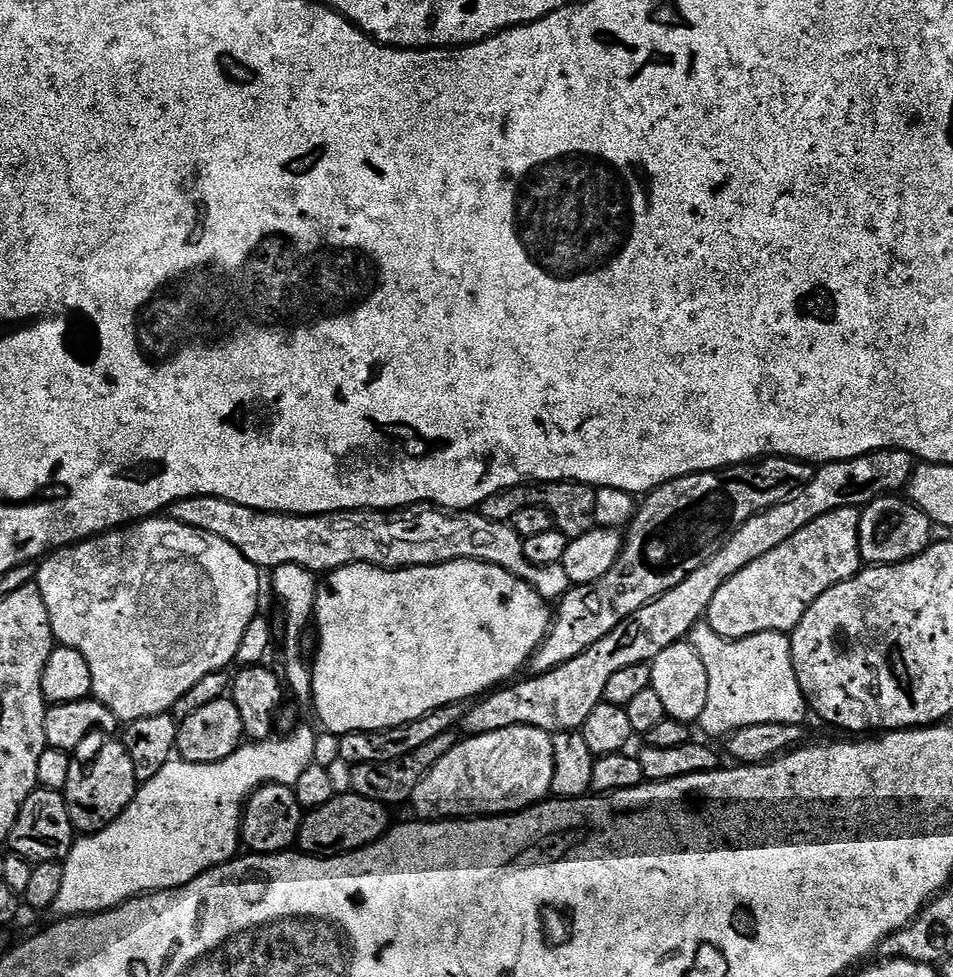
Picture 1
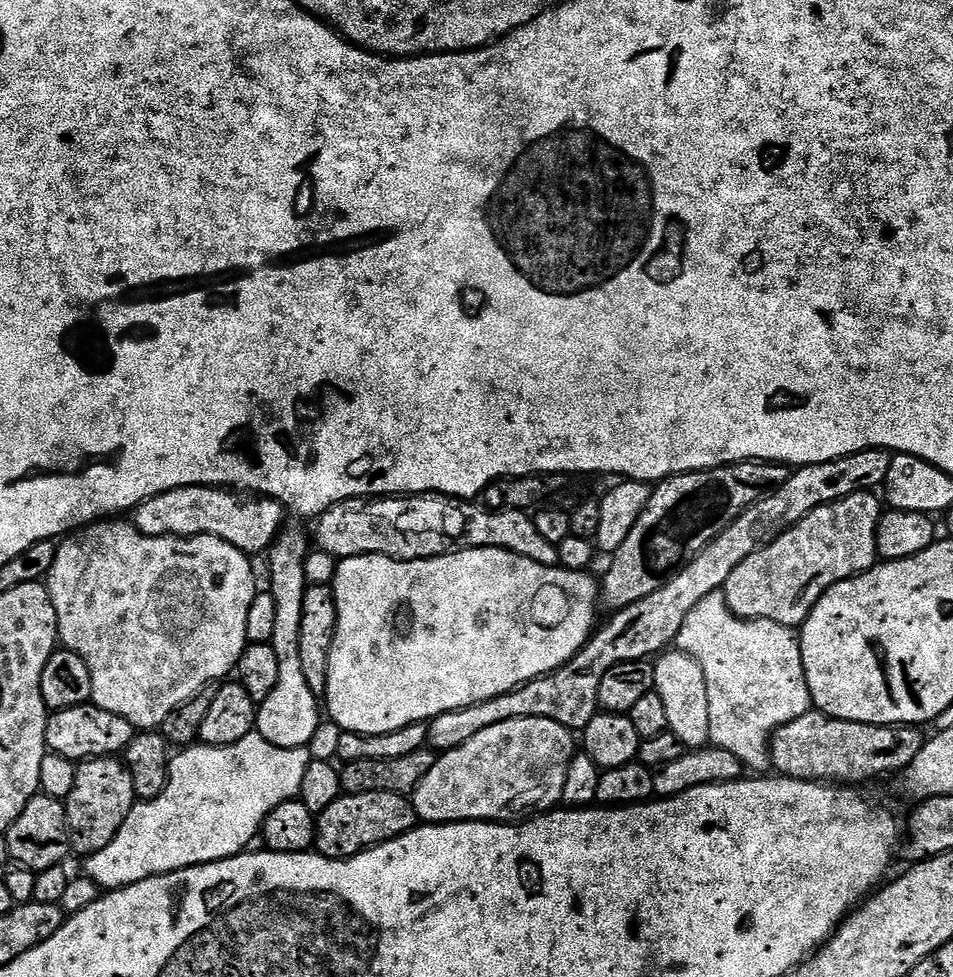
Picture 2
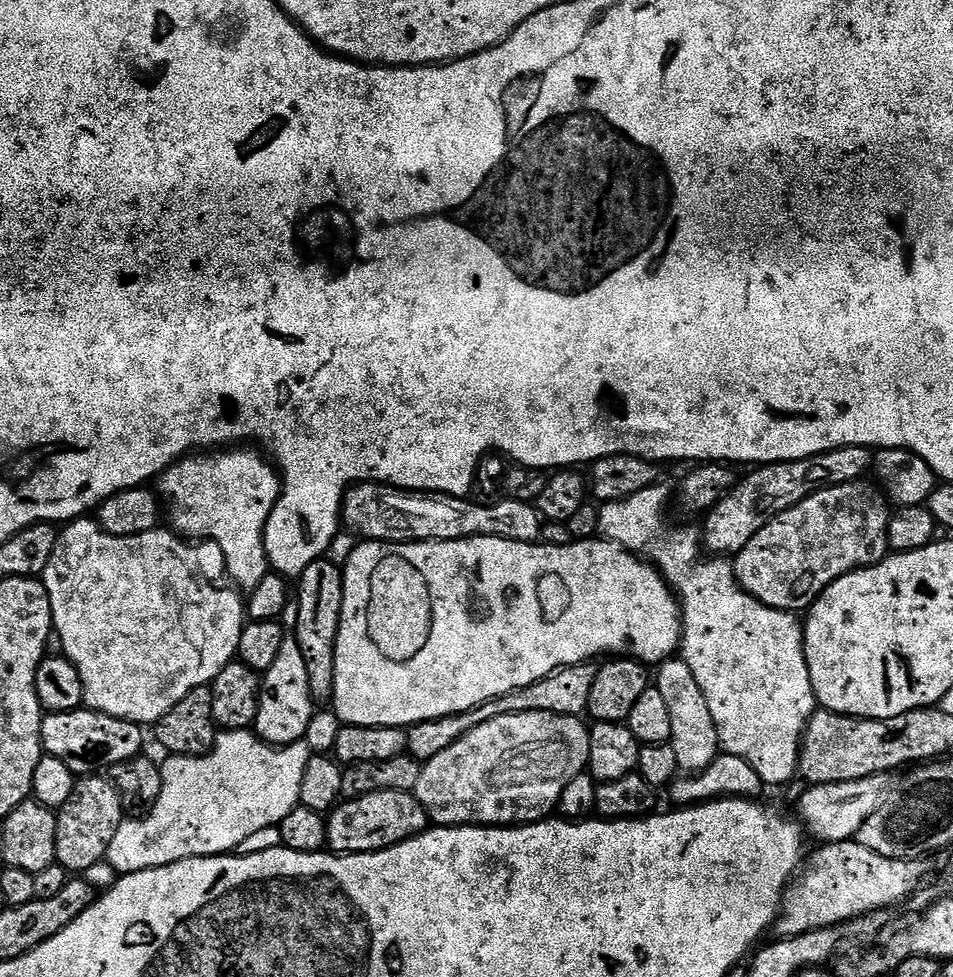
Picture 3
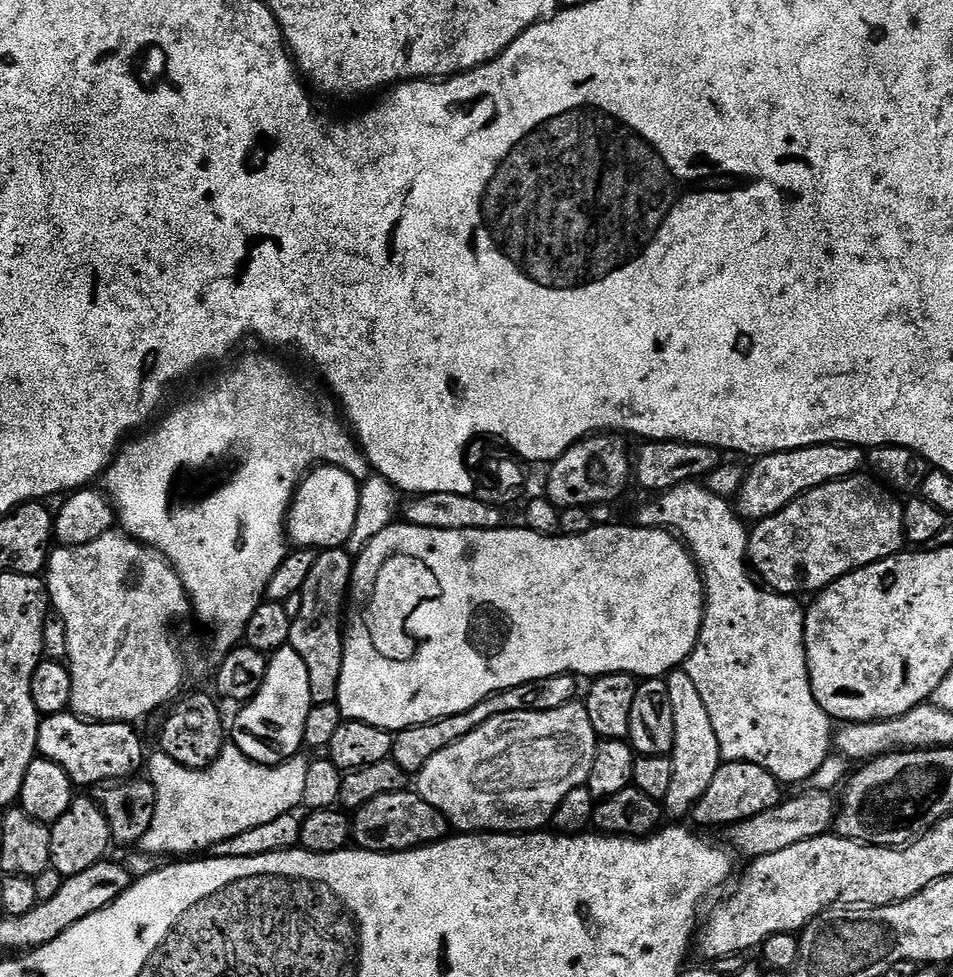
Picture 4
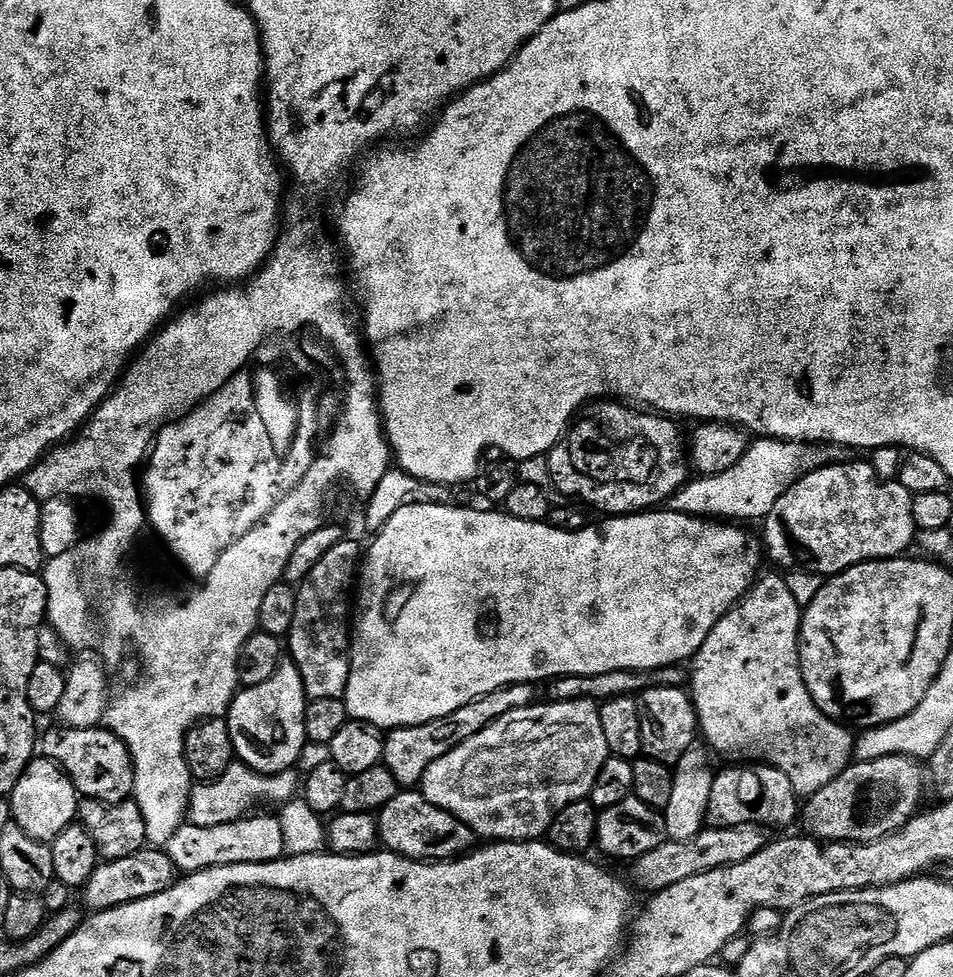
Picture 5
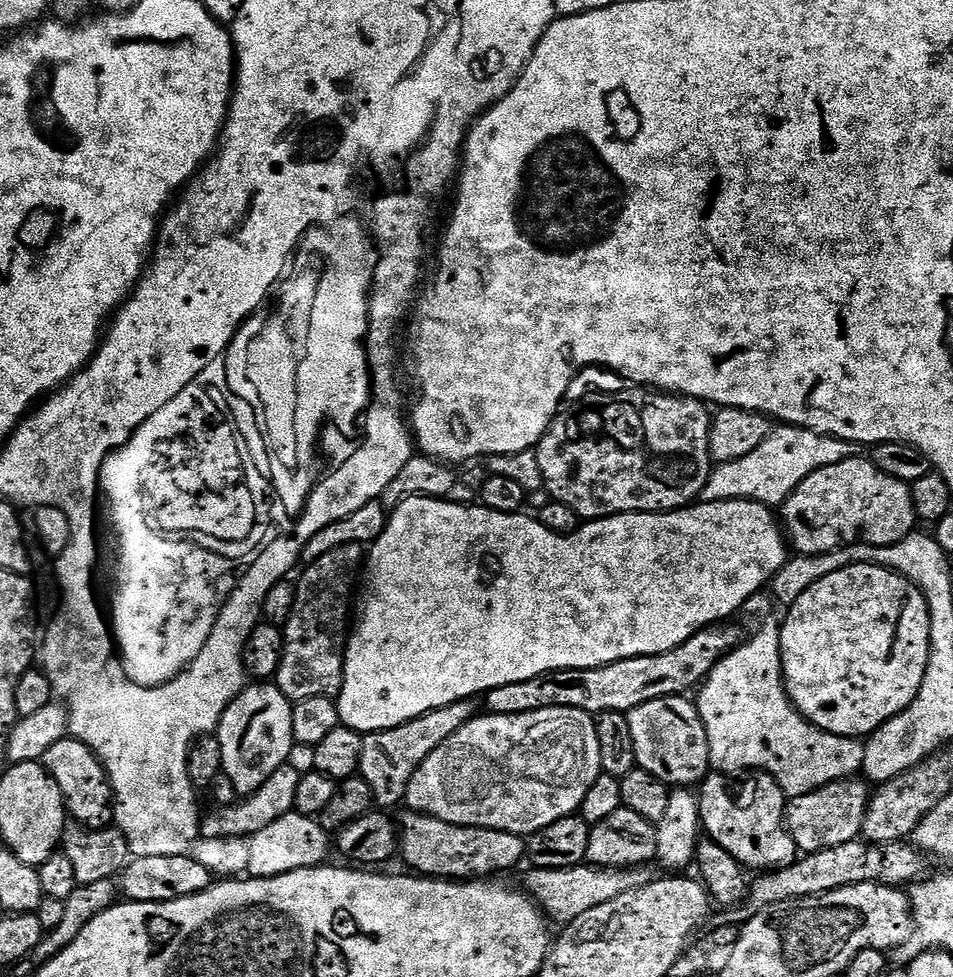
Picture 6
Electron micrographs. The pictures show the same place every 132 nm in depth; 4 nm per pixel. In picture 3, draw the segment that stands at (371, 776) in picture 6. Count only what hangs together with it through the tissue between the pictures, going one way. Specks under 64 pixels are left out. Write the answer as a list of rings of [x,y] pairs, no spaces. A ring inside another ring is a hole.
[[[591,663],[574,664],[570,668],[561,668],[553,672],[545,680],[534,682],[525,688],[519,688],[508,696],[501,696],[499,700],[492,700],[468,712],[459,712],[453,716],[443,716],[437,720],[427,720],[411,725],[407,729],[408,750],[407,755],[418,761],[433,760],[442,750],[454,746],[470,730],[482,726],[482,722],[493,720],[496,716],[509,716],[512,712],[552,712],[555,716],[583,717],[588,710],[590,702],[590,686],[596,677],[596,668]]]

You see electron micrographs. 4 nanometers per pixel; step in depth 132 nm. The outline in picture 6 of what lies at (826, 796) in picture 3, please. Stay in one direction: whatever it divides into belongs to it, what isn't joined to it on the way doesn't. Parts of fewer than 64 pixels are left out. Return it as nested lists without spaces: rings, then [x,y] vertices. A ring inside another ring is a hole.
[[[587,862],[569,868],[533,867],[532,872],[525,874],[523,887],[549,921],[557,920],[557,925],[563,926],[578,918],[578,914],[586,914],[586,910],[602,906],[602,902],[614,902],[614,898],[621,894],[630,894],[630,890],[638,890],[654,882],[658,879],[658,872],[652,867],[651,863],[646,863],[636,864],[633,868],[598,868]]]

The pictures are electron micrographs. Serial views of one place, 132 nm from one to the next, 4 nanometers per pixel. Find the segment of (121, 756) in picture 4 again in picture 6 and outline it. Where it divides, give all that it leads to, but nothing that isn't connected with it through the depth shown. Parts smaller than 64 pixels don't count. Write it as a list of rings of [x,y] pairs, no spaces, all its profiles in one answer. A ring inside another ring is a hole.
[[[75,738],[54,742],[42,761],[64,795],[67,815],[86,828],[107,828],[114,820],[114,793],[108,772],[90,746]]]

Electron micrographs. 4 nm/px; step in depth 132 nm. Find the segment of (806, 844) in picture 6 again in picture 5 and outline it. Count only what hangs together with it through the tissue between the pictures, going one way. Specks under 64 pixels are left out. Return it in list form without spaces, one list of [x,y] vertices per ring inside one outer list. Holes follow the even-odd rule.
[[[887,756],[853,762],[822,790],[812,793],[802,804],[802,820],[809,837],[821,842],[873,844],[897,828],[905,828],[921,811],[926,768],[910,756]]]

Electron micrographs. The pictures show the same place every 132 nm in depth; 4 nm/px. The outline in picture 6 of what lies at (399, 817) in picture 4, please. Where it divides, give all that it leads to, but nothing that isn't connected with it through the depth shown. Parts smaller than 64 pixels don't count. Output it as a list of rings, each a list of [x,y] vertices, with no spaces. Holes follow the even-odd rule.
[[[405,811],[405,816],[398,820],[398,852],[409,864],[413,873],[429,878],[451,878],[454,880],[471,880],[473,878],[491,877],[491,872],[504,872],[512,868],[526,856],[525,837],[506,830],[493,828],[475,828],[442,822],[442,818],[428,816],[425,812]]]

